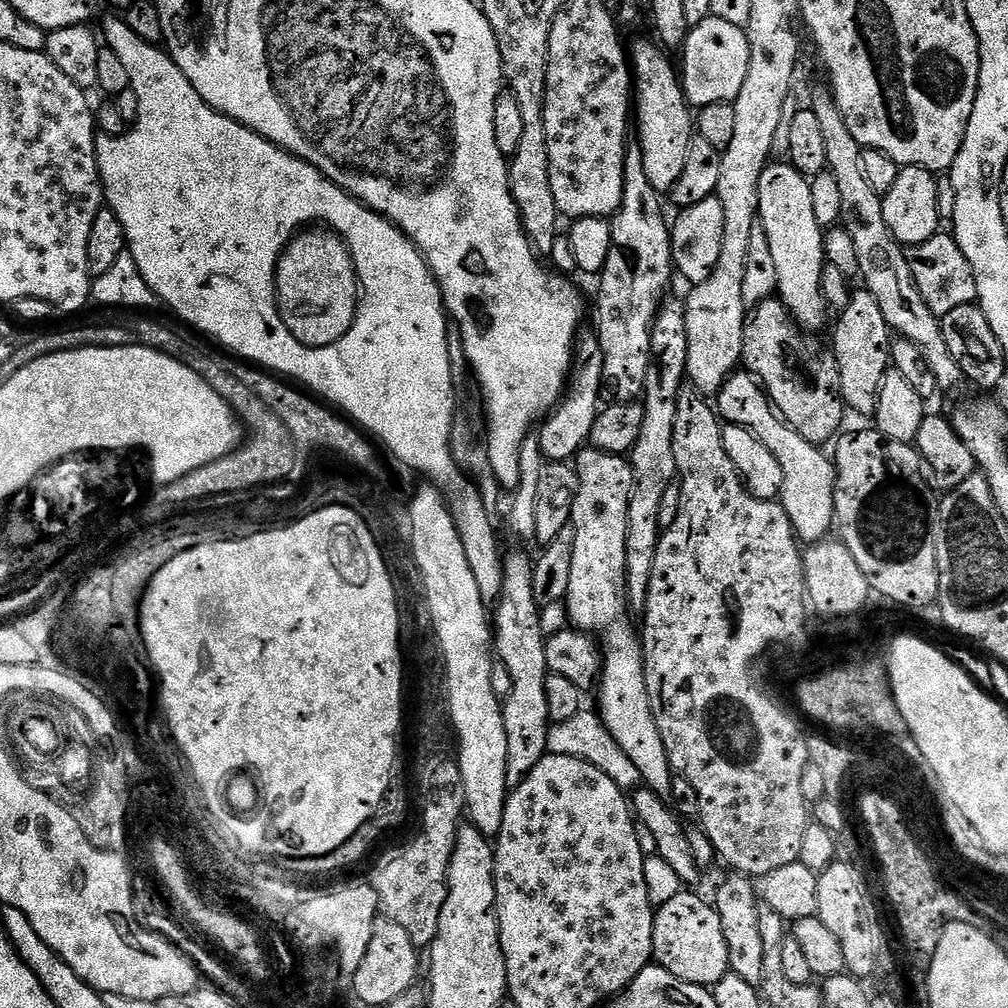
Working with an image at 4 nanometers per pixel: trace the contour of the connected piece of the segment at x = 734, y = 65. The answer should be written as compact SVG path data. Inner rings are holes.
M710 15L701 24L691 25L682 49L684 61L678 64L678 75L682 81L684 98L693 109L699 110L705 104L723 104L735 102L742 90L742 82L746 82L746 70L750 66L750 46L748 33L744 28L734 26L734 22L722 22L722 18Z

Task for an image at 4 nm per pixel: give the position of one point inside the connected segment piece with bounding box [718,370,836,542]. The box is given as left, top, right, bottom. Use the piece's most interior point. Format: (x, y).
(808, 479)

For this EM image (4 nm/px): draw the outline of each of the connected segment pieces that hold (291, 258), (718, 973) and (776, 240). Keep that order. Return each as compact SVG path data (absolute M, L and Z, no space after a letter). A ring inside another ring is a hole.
M310 228L289 241L276 264L276 308L283 324L305 348L325 348L346 335L359 304L356 265L344 240L328 228Z
M682 890L678 894L674 894L674 898L670 898L670 902L666 902L662 907L655 909L654 912L654 930L652 931L652 959L659 967L665 968L670 974L674 974L674 978L678 978L682 982L690 982L697 984L700 988L708 988L721 980L724 975L730 971L728 967L728 955L726 954L726 937L722 935L722 918L718 918L715 907L711 903L708 904L700 896L695 896L695 891Z
M769 163L758 182L760 211L758 222L770 238L770 255L778 269L778 298L788 308L788 314L801 329L820 328L824 324L826 305L822 294L824 273L824 234L818 218L814 218L814 205L810 199L811 183L793 168L791 163Z

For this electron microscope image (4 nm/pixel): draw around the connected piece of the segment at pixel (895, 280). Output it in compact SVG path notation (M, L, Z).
M831 91L816 92L812 96L810 111L822 125L822 139L826 142L827 171L838 182L838 194L842 194L843 228L850 234L854 242L854 250L858 254L860 276L864 280L863 287L878 302L882 310L882 318L886 318L888 327L897 337L914 342L920 348L920 353L926 358L930 370L936 376L937 385L941 389L952 388L961 383L960 367L954 362L950 350L946 350L946 338L942 338L940 322L930 306L922 298L914 278L910 274L910 266L905 249L893 238L892 232L886 226L884 217L884 201L866 183L866 174L862 174L861 147L850 134L842 114L832 99Z

